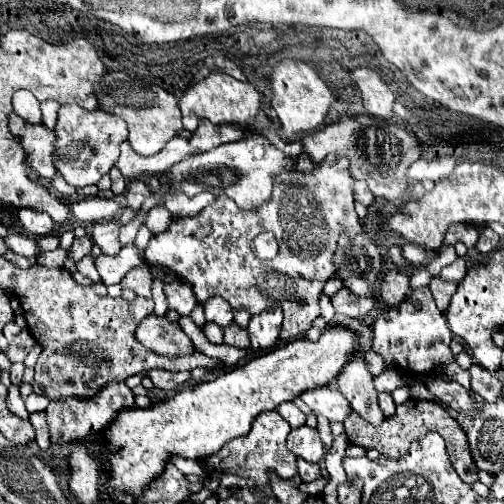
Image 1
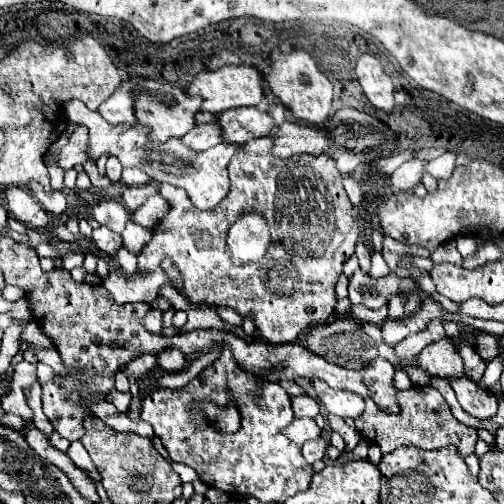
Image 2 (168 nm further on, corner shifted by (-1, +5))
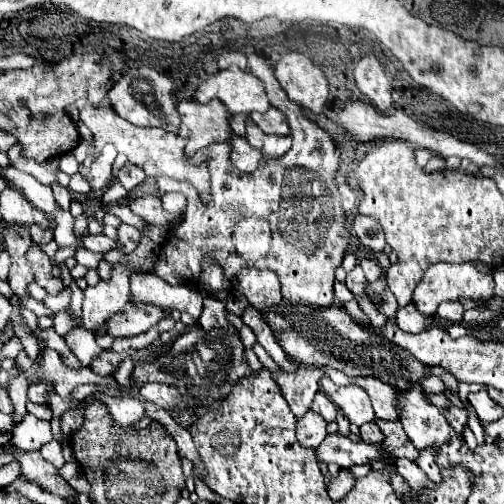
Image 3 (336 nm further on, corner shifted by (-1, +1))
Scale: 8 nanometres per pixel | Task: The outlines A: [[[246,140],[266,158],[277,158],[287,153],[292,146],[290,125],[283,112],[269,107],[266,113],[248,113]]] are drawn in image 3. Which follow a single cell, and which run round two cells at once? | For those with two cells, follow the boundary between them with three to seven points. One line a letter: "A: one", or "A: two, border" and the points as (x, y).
A: two, border (248, 120), (264, 132), (279, 135), (289, 134)

